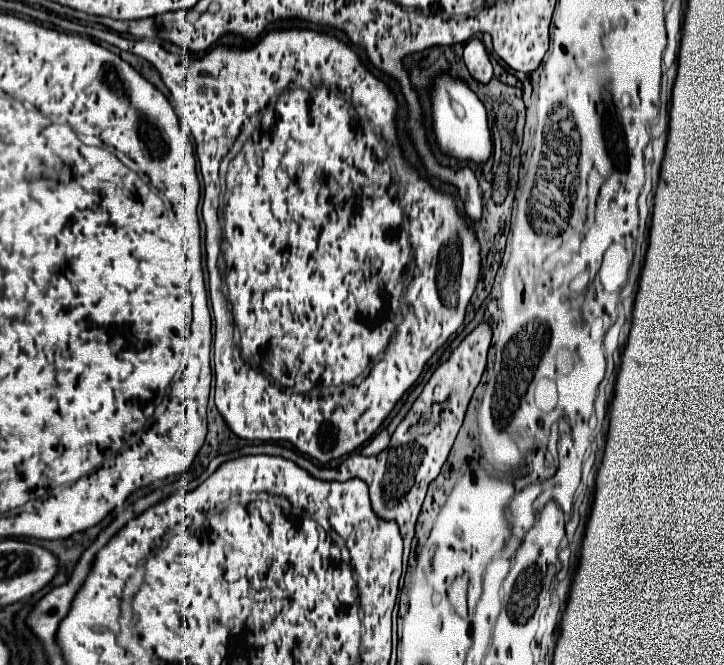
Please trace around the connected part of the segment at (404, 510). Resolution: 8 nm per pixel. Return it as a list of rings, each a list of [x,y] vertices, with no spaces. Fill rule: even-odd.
[[[482,323],[478,325],[460,345],[458,349],[450,355],[450,359],[438,365],[430,381],[424,386],[420,396],[412,405],[410,413],[406,419],[396,427],[390,445],[374,455],[374,457],[364,457],[360,453],[348,455],[340,467],[336,469],[324,469],[314,465],[308,457],[280,447],[272,443],[258,443],[256,445],[256,455],[276,455],[276,457],[286,457],[294,461],[298,467],[306,469],[314,479],[322,481],[348,481],[348,479],[362,479],[368,485],[370,499],[372,499],[372,509],[380,519],[384,521],[396,521],[400,527],[400,535],[404,541],[404,551],[408,557],[410,543],[414,539],[414,525],[426,495],[426,489],[430,481],[434,481],[454,445],[454,439],[458,435],[458,429],[462,427],[462,419],[468,407],[468,401],[480,383],[480,377],[484,373],[487,365],[487,355],[492,339],[492,329],[490,325]],[[434,403],[440,403],[442,407],[431,407]]]

